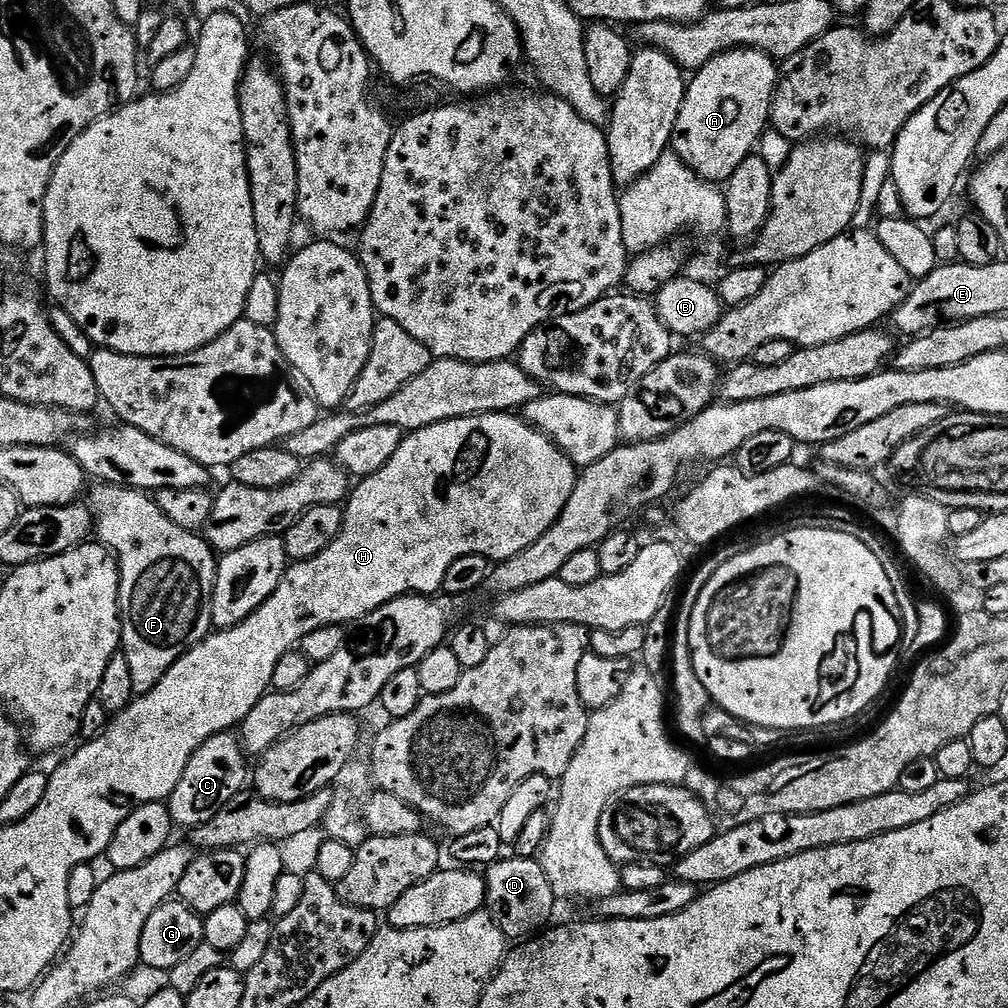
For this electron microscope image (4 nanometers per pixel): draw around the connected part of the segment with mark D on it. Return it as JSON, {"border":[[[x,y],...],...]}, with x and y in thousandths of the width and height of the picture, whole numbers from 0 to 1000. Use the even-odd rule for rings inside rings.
{"border":[[[513,848],[507,852],[497,851],[484,858],[480,869],[484,888],[482,901],[496,918],[497,930],[505,934],[508,932],[508,935],[519,935],[541,924],[549,916],[548,904],[552,901],[554,885],[546,871],[542,871],[542,863],[535,852],[523,853]]]}

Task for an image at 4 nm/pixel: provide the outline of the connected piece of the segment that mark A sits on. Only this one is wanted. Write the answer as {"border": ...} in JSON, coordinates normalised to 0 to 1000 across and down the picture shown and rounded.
{"border":[[[727,48],[709,56],[691,67],[682,80],[679,100],[667,130],[666,150],[697,179],[721,181],[730,166],[747,154],[750,138],[759,134],[771,82],[772,63],[761,52]]]}

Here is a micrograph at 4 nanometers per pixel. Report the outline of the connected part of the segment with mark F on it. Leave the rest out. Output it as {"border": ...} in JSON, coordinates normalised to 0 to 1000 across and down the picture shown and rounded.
{"border":[[[95,482],[91,488],[93,532],[108,545],[119,562],[119,634],[121,649],[129,657],[135,690],[143,690],[186,647],[211,626],[210,582],[214,579],[215,553],[201,531],[173,522],[148,489],[122,482]]]}

